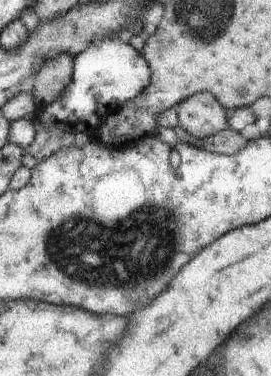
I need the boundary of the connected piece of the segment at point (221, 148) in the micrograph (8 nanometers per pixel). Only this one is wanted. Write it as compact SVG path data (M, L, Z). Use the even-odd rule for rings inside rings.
M179 126L174 128L174 132L176 132L176 135L182 142L217 155L230 156L238 154L249 143L242 133L233 131L231 128L227 128L225 131L220 131L220 133L213 134L211 137L202 140L194 138Z

